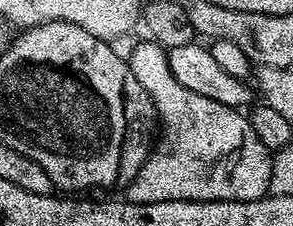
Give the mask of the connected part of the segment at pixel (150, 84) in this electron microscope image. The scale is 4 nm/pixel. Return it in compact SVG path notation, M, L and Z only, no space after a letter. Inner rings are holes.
M143 41L126 61L154 104L158 137L138 176L126 188L127 201L253 202L265 197L272 182L273 155L258 140L251 121L245 115L243 118L239 109L198 96L178 84L170 72L168 51L154 41Z

